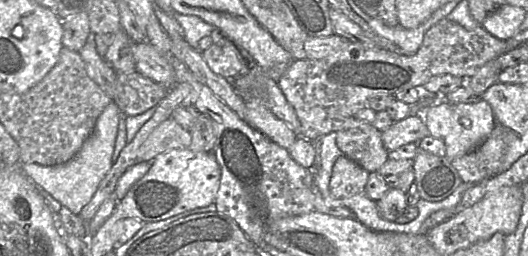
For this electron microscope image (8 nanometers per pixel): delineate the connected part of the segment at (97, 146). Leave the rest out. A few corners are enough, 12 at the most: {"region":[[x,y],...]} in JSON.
{"region":[[112,100],[68,162],[18,164],[79,215],[113,165]]}

